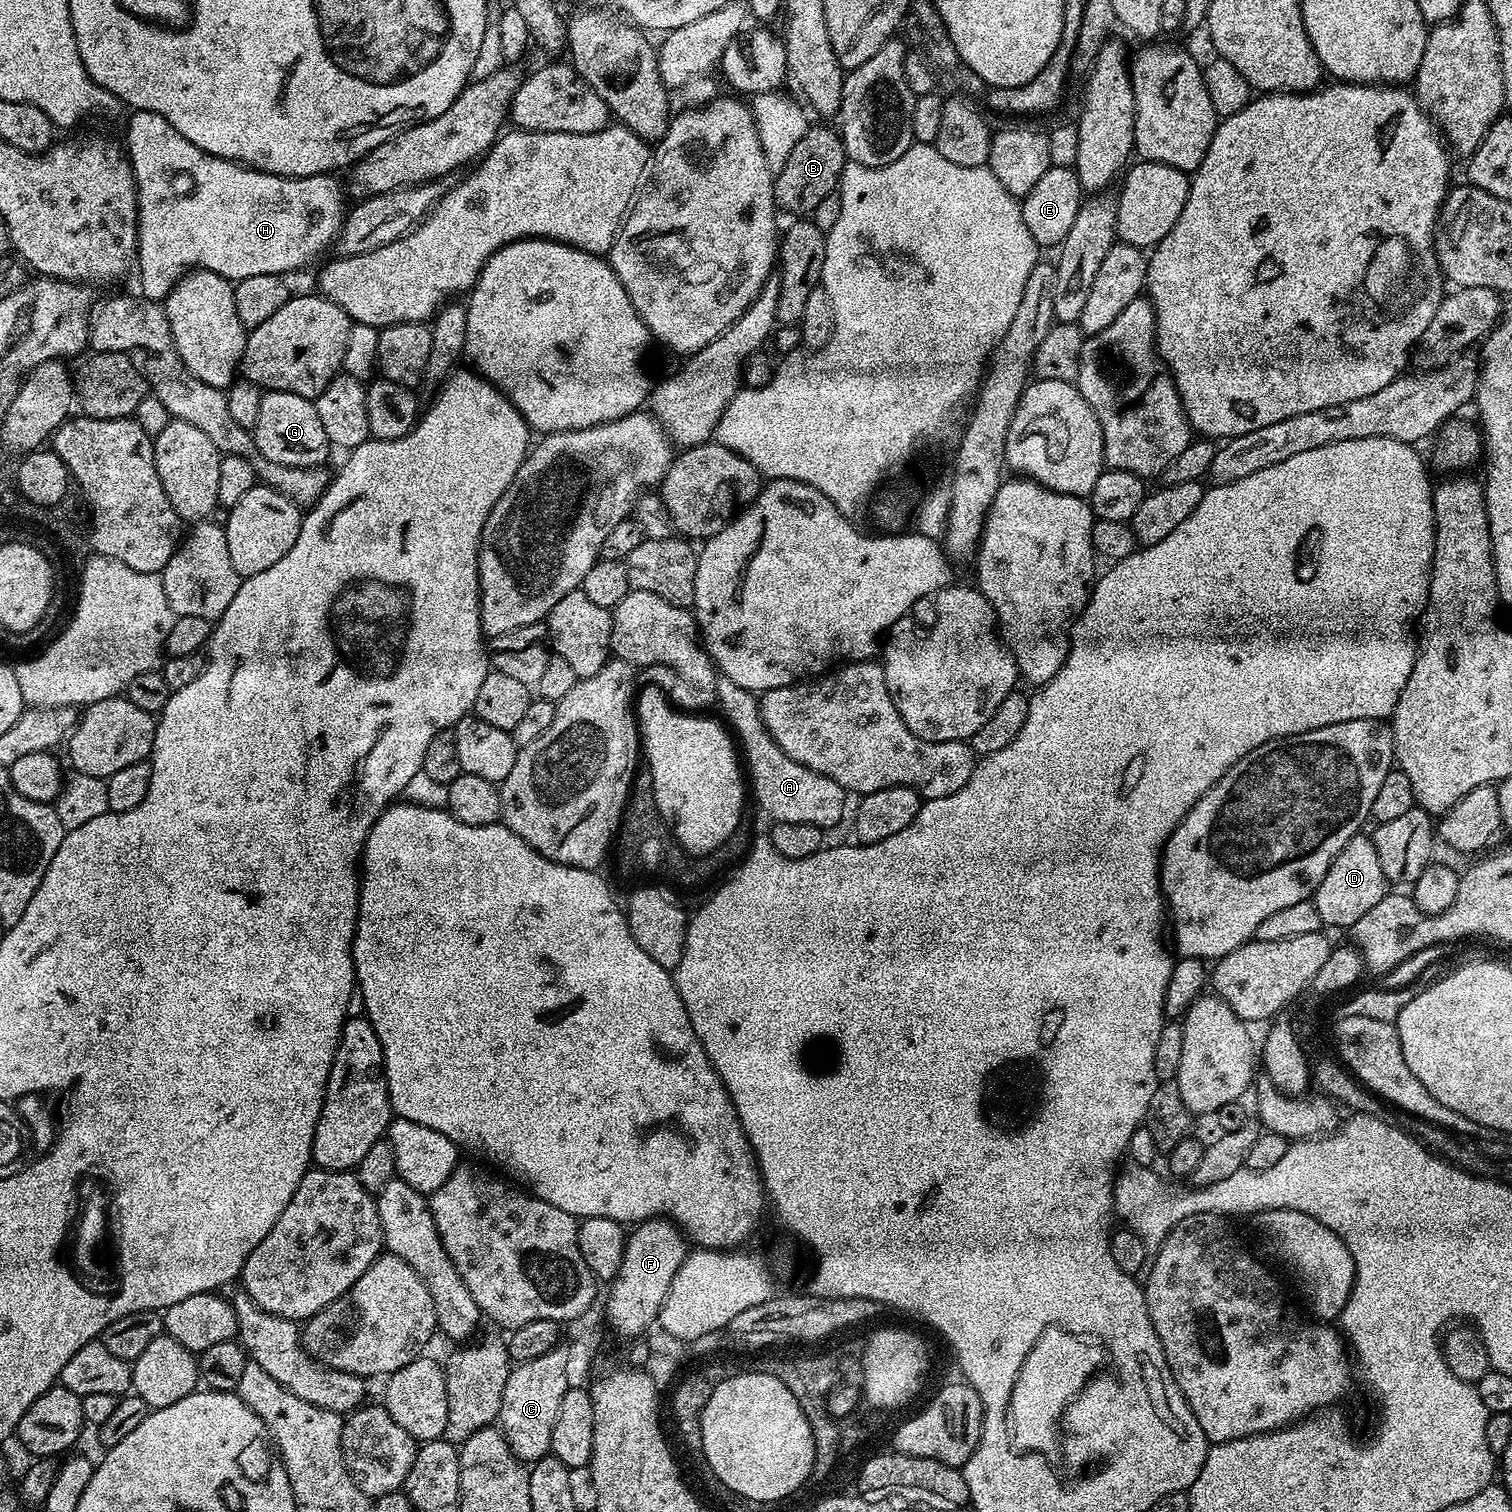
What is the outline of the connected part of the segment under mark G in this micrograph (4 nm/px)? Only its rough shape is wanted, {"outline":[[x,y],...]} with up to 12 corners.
{"outline":[[265,391],[256,450],[291,468],[329,463],[316,405]]}

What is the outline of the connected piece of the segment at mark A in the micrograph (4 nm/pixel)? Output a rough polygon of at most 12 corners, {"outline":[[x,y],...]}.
{"outline":[[720,678],[714,700],[751,791],[775,823],[831,830],[848,793],[795,762],[757,693]]}

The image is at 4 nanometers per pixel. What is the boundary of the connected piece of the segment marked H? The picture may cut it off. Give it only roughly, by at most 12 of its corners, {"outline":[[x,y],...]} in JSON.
{"outline":[[133,111],[139,295],[331,249],[332,174],[223,160]]}

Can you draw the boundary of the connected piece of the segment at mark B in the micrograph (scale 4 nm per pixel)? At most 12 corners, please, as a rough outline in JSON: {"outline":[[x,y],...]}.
{"outline":[[808,127],[772,181],[781,213],[811,214],[845,163],[835,127]]}

